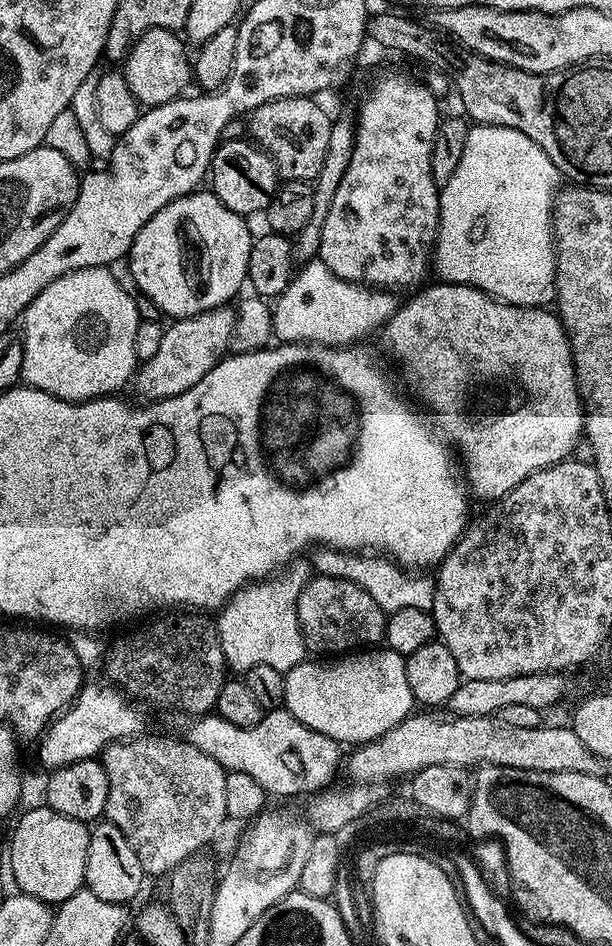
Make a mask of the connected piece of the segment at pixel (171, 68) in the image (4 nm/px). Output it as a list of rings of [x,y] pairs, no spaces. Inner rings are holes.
[[[151,28],[132,43],[122,71],[130,92],[139,104],[157,108],[160,104],[183,97],[189,91],[188,83],[191,85],[194,80],[194,60],[190,52],[188,56],[183,43],[185,41],[171,28]]]

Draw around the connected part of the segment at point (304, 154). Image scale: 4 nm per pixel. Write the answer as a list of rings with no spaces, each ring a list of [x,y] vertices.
[[[283,96],[250,113],[251,131],[254,134],[256,131],[255,139],[271,156],[281,181],[315,181],[322,170],[322,162],[326,162],[333,117],[327,116],[323,106],[314,101],[312,96]]]

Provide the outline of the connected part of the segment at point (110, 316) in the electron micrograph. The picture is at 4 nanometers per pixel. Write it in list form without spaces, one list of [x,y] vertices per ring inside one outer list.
[[[107,267],[79,268],[62,274],[47,284],[36,295],[34,302],[28,304],[22,313],[23,320],[24,349],[20,379],[27,387],[63,400],[95,400],[98,396],[119,393],[119,388],[133,379],[138,367],[136,335],[140,332],[142,321],[133,293],[128,293]]]

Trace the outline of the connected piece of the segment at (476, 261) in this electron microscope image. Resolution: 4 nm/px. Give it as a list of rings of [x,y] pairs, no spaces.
[[[476,124],[469,127],[466,138],[466,150],[462,150],[462,162],[458,162],[458,170],[454,170],[450,182],[440,188],[440,235],[436,238],[434,249],[434,268],[440,271],[439,279],[446,284],[468,284],[471,288],[481,288],[497,300],[505,304],[523,304],[525,306],[544,306],[553,299],[556,283],[556,249],[552,234],[552,202],[562,180],[561,173],[546,158],[544,151],[526,134],[513,128],[494,126],[493,124]]]

